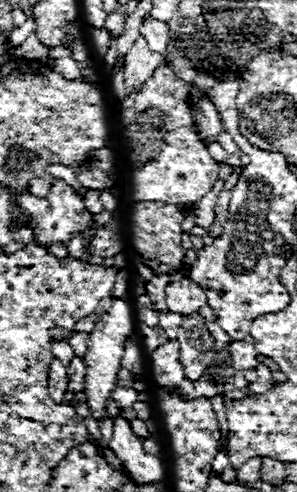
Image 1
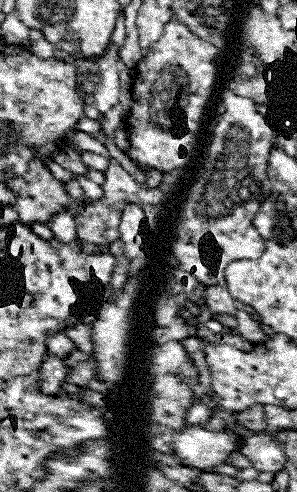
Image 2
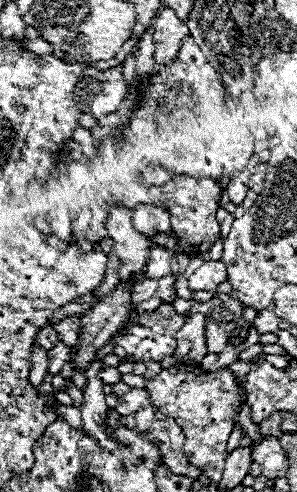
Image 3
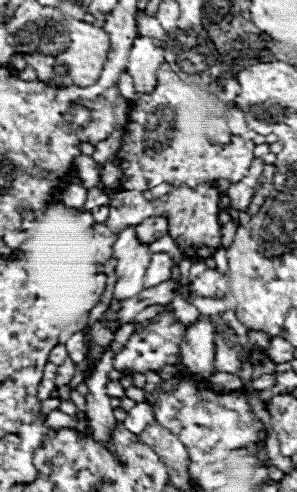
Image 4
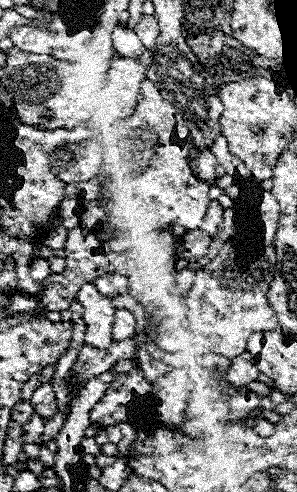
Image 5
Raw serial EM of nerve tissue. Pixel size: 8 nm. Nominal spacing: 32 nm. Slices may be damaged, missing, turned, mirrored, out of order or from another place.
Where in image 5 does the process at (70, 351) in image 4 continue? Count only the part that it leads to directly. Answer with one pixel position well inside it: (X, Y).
(45, 402)

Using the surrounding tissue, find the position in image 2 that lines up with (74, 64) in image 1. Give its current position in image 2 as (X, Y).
(48, 45)

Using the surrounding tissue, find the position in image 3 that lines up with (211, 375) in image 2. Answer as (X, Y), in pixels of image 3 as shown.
(249, 393)

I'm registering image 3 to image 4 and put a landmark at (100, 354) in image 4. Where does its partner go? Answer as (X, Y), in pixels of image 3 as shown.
(103, 339)

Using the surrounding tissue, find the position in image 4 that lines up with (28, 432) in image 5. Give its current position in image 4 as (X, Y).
(61, 373)

